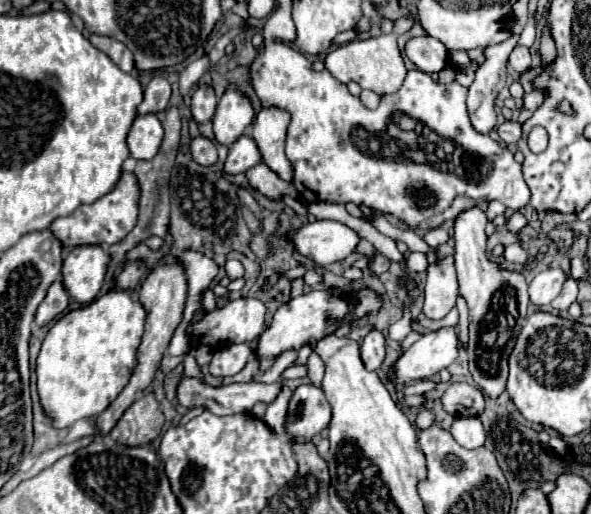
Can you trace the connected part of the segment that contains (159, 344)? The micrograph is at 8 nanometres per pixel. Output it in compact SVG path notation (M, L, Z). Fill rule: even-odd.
M167 255L163 257L163 261L147 275L147 279L143 281L141 285L141 291L139 291L139 303L143 305L145 313L147 313L147 319L145 319L145 333L141 337L141 345L139 345L139 351L137 351L137 365L131 373L131 379L127 383L127 387L121 391L121 395L95 419L95 431L99 435L109 435L109 431L115 427L115 423L121 419L121 415L125 413L125 409L135 401L137 393L139 391L145 391L159 365L161 365L161 359L165 355L165 349L175 333L175 329L179 327L181 319L183 319L183 307L185 307L185 299L187 299L187 279L185 279L185 271L183 267L173 261L173 255Z

